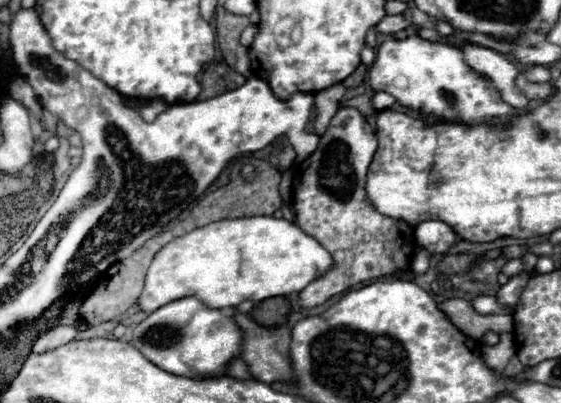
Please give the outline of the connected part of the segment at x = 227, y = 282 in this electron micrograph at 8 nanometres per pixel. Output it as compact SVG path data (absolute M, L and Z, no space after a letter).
M273 216L221 220L175 238L157 252L139 306L143 312L155 312L187 296L199 298L209 308L239 306L243 300L261 302L271 296L301 292L331 268L333 256L295 222Z

